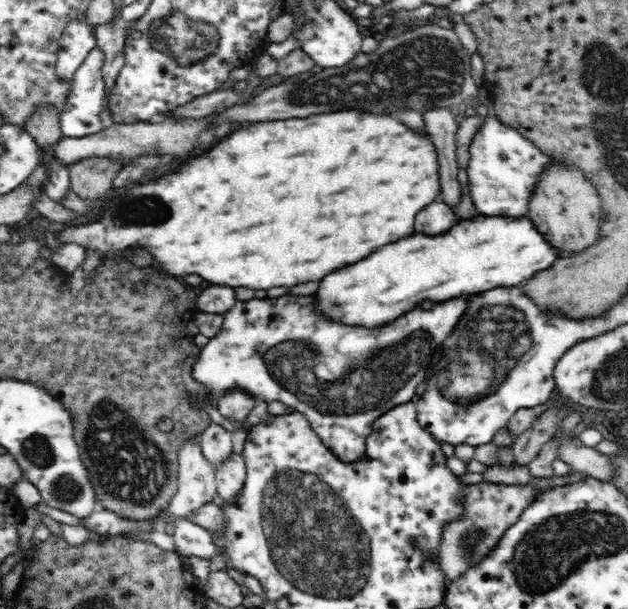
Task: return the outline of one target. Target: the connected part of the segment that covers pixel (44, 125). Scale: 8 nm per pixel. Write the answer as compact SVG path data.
M52 106L33 111L23 128L41 148L51 147L64 138L60 128L60 114Z

